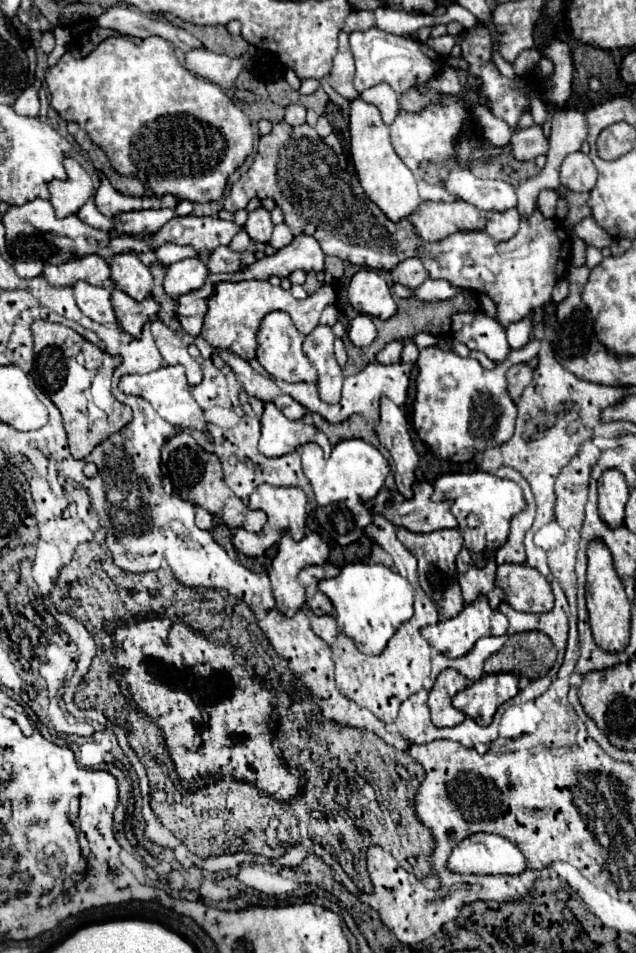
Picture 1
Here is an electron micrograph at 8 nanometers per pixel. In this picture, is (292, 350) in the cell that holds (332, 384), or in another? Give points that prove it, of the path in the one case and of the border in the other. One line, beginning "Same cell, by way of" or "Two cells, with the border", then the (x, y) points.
Two cells, with the border (306, 335), (306, 341), (303, 343), (304, 354), (306, 354), (308, 360), (310, 360), (310, 362), (313, 364), (313, 367), (317, 370), (317, 383)

